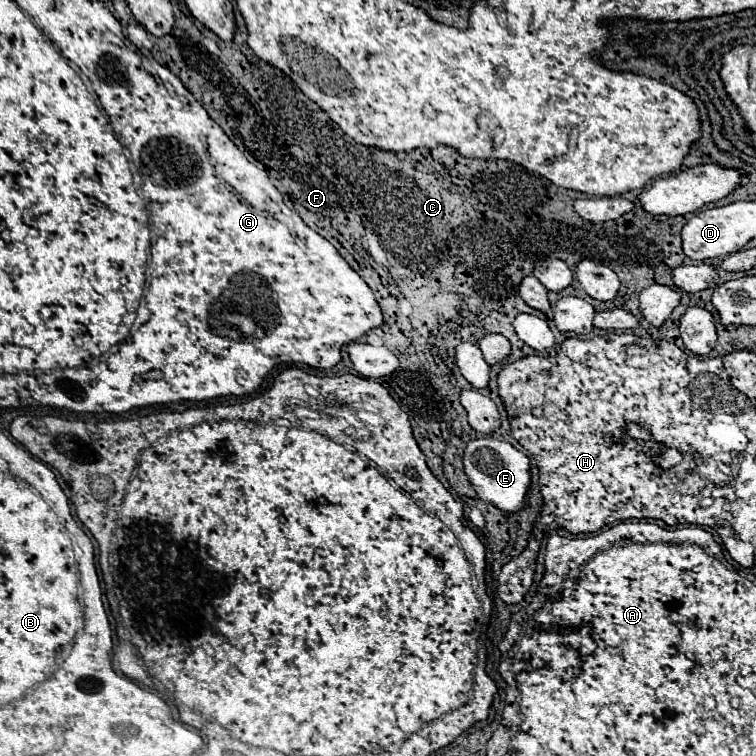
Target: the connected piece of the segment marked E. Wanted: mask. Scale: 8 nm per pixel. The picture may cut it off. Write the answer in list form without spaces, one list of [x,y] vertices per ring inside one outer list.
[[[490,436],[470,440],[464,452],[464,472],[484,502],[490,502],[506,512],[516,512],[524,508],[524,494],[530,484],[530,460],[510,442]]]

